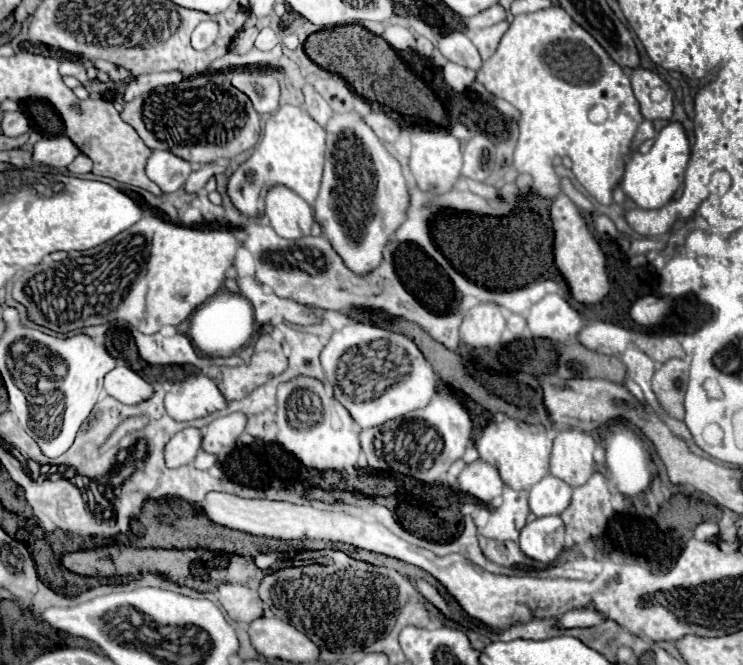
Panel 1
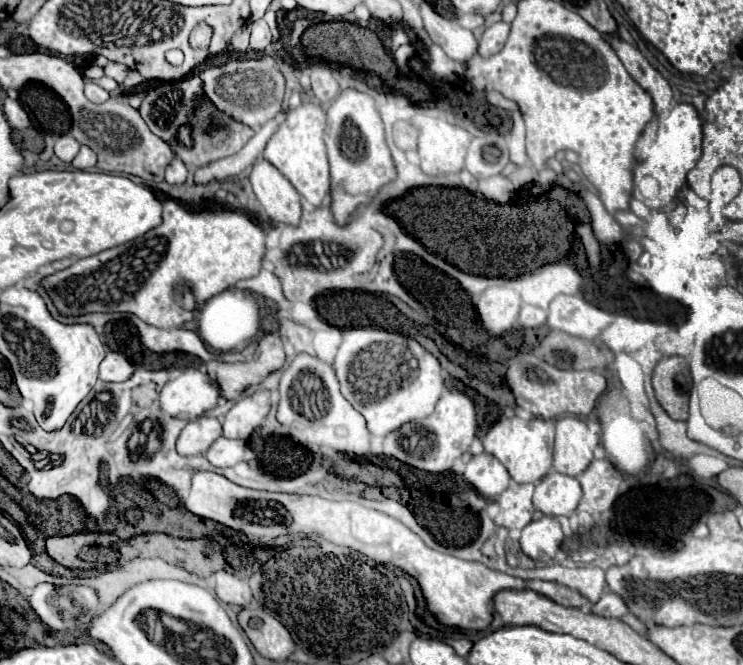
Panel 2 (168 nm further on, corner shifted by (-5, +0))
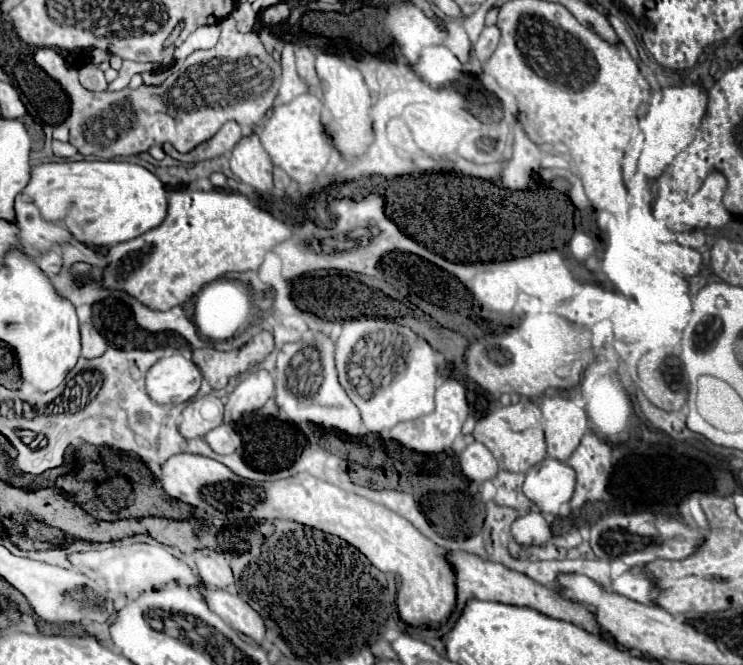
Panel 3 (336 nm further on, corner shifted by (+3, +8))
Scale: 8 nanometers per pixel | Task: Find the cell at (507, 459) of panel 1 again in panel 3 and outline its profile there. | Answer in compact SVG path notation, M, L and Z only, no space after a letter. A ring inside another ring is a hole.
M529 400L501 406L485 418L477 420L473 436L477 442L485 444L491 450L491 454L499 462L499 468L507 472L527 472L529 468L533 468L533 464L539 464L547 456L541 428L541 410Z

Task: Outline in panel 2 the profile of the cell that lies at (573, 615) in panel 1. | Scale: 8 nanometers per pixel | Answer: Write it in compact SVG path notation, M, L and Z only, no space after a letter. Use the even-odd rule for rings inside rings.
M605 592L605 596L601 596L601 600L597 600L597 604L591 606L591 612L605 618L623 618L629 610L617 594Z

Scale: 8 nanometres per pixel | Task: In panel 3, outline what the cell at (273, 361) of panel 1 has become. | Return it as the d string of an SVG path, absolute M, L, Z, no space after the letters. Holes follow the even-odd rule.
M261 330L239 350L231 352L219 352L213 348L193 350L193 362L199 366L209 386L213 390L221 390L227 386L229 378L263 362L271 350L273 350L273 334Z

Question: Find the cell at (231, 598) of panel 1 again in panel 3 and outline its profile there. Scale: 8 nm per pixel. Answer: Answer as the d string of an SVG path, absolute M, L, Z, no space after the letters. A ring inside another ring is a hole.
M197 550L195 562L199 576L211 586L211 588L227 588L233 584L233 574L229 568L229 562L225 562L223 554L215 550Z

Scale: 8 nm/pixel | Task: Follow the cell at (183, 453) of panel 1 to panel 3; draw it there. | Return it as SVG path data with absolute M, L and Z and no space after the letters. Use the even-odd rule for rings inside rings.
M209 394L203 398L191 400L179 422L179 432L185 438L201 438L209 430L217 428L223 422L223 400Z

